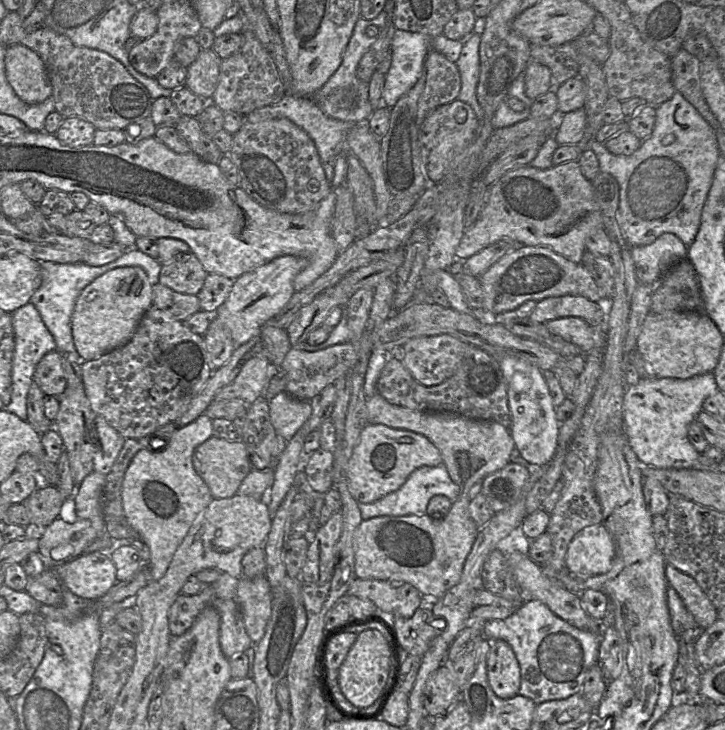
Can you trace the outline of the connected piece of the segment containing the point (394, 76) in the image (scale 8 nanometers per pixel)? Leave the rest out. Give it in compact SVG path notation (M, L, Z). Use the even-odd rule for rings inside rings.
M396 29L391 44L392 62L386 74L383 89L384 105L388 108L394 107L395 104L416 85L422 75L424 62L430 50L433 49L443 54L448 60L456 64L460 57L462 47L463 41L451 40L444 34L429 38L422 33Z

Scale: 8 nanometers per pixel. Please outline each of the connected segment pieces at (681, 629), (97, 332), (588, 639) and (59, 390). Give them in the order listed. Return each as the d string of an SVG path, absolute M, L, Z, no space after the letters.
M668 586L667 589L667 605L669 609L671 625L678 638L678 644L679 638L684 639L687 643L695 643L700 635L703 633L703 631L706 629L702 629L697 624L692 614L686 609L682 599L680 598L676 590L670 586Z
M119 267L97 277L81 292L72 314L72 336L80 359L96 360L127 344L151 306L152 285L142 268Z
M535 599L526 601L510 617L495 619L483 625L483 636L489 640L502 639L508 642L520 664L521 685L519 695L532 699L536 704L550 700L566 699L581 693L588 670L599 662L599 632L582 630L558 617L543 602Z
M57 350L45 354L36 366L33 380L45 395L60 397L67 387L62 354Z

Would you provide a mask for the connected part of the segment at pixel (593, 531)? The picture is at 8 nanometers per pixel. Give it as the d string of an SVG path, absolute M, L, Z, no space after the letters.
M596 524L579 531L568 545L566 568L583 576L607 573L615 556L615 545L605 526Z

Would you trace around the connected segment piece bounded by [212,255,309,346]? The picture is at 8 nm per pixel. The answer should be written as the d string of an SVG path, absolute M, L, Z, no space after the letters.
M286 255L241 275L234 281L225 302L212 315L216 315L228 327L236 346L256 337L261 327L276 316L289 302L295 292L294 277L308 265L302 256Z

